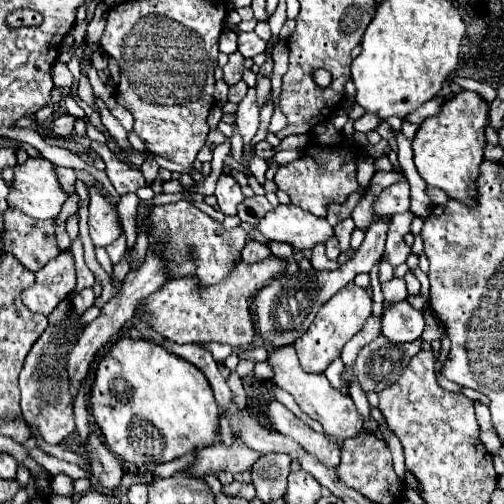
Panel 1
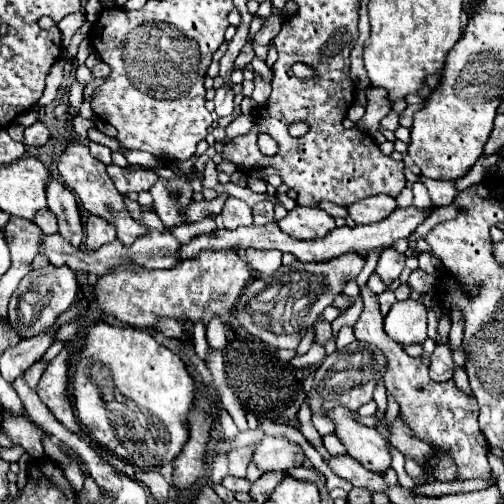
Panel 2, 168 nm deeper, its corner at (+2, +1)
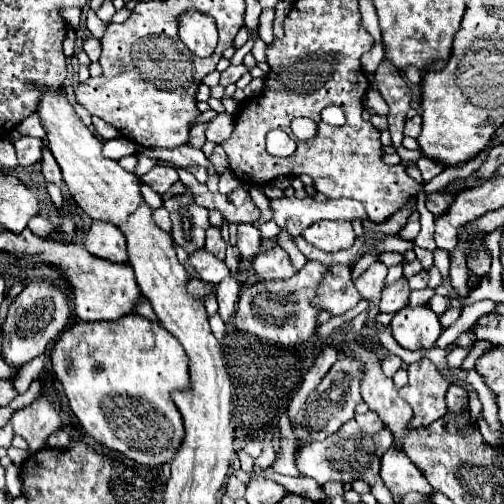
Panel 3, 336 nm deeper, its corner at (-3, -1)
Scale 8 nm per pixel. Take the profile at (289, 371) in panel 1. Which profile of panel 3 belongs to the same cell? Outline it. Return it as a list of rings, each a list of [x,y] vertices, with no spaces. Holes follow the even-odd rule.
[[[389,448],[381,460],[381,478],[391,494],[397,494],[397,498],[407,492],[419,492],[431,498],[435,492],[421,470],[417,470],[417,466],[413,466],[413,462],[395,448]]]

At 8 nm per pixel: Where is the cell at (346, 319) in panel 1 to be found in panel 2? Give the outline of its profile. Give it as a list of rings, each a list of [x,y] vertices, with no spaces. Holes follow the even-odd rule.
[[[316,320],[316,322],[314,322],[314,344],[326,346],[326,344],[328,344],[332,338],[334,338],[334,332],[332,332],[330,322]]]

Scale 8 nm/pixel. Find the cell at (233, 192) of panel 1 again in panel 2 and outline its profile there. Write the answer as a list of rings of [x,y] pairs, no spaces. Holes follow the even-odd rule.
[[[228,196],[228,200],[224,202],[224,208],[220,212],[222,220],[224,220],[224,228],[238,228],[238,226],[250,226],[252,224],[252,208],[248,204],[244,204],[238,198]]]

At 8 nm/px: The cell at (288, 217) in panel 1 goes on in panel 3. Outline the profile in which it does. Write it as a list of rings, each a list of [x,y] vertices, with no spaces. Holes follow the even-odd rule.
[[[321,220],[309,226],[303,238],[323,252],[337,252],[351,248],[357,236],[349,220]]]

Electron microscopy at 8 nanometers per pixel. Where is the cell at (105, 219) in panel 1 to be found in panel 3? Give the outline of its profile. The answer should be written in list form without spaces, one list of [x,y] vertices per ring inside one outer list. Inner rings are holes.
[[[93,222],[91,230],[85,234],[83,244],[97,258],[117,262],[117,264],[127,264],[125,236],[111,222]]]

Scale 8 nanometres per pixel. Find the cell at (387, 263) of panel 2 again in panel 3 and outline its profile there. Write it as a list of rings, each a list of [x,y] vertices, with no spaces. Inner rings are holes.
[[[407,278],[397,280],[395,284],[391,284],[383,290],[379,310],[387,312],[387,314],[399,312],[401,308],[405,308],[409,304],[409,294],[411,294],[411,290],[409,290],[409,284],[407,284]]]

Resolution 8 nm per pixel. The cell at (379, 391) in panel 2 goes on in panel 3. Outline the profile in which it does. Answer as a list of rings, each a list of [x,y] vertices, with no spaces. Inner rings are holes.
[[[390,354],[387,355],[381,363],[382,370],[387,377],[392,378],[393,374],[401,368],[403,360],[400,357]]]

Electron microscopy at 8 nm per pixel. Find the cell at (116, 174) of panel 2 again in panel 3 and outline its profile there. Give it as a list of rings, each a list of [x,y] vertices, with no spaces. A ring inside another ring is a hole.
[[[153,166],[149,174],[141,176],[143,182],[147,182],[157,194],[165,194],[177,180],[177,170],[175,168],[165,168],[165,166]]]

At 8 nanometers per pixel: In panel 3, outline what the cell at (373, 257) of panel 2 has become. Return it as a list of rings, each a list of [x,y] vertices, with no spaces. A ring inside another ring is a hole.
[[[417,202],[413,206],[413,212],[411,216],[407,219],[405,226],[398,232],[400,238],[403,239],[415,239],[417,234],[421,230],[421,224],[419,224],[419,208],[417,208]]]

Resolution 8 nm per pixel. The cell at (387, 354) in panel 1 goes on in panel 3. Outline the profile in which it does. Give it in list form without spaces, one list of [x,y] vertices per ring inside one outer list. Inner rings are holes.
[[[339,352],[339,360],[333,364],[333,370],[325,374],[321,384],[309,394],[305,406],[291,422],[295,440],[297,440],[295,448],[305,446],[305,442],[325,440],[327,436],[335,434],[341,428],[341,424],[351,420],[355,406],[361,402],[359,386],[361,386],[361,364],[355,358],[345,358],[345,354]]]

